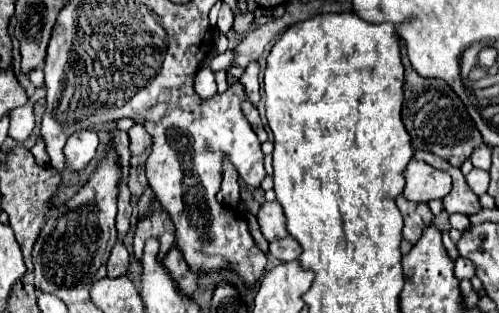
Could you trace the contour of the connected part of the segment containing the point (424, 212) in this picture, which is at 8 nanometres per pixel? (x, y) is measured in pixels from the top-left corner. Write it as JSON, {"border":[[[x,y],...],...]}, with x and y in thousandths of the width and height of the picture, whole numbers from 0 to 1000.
{"border":[[[798,626],[794,639],[806,690],[810,690],[810,735],[806,735],[806,760],[818,767],[822,780],[834,780],[846,754],[846,741],[866,716],[870,684],[862,677],[862,665],[854,652],[834,652],[814,639],[810,626]]]}

